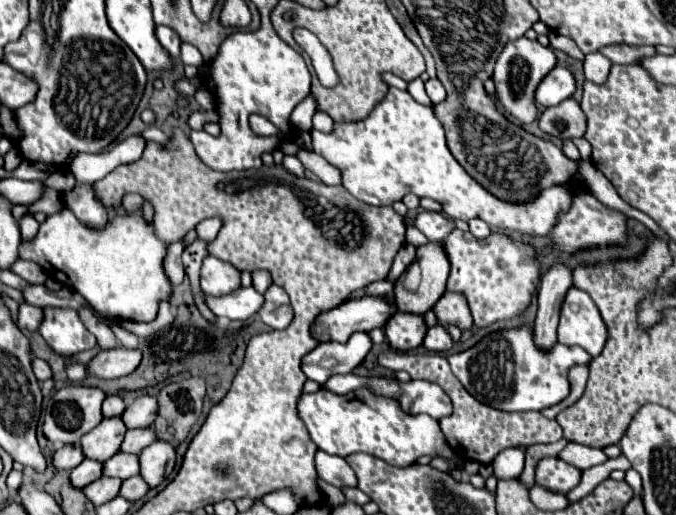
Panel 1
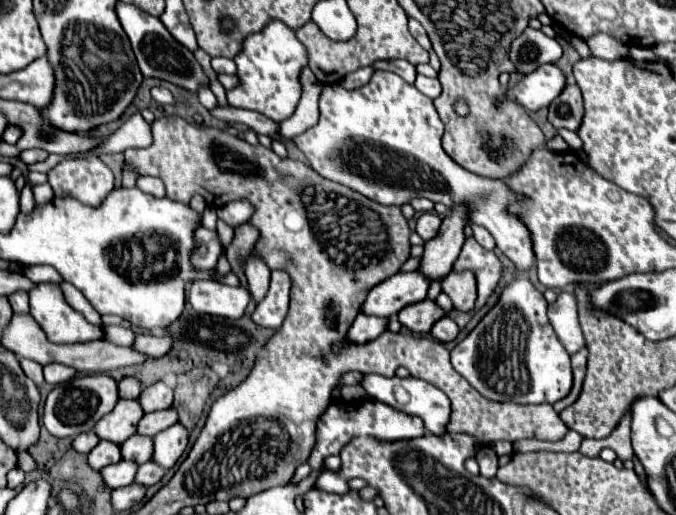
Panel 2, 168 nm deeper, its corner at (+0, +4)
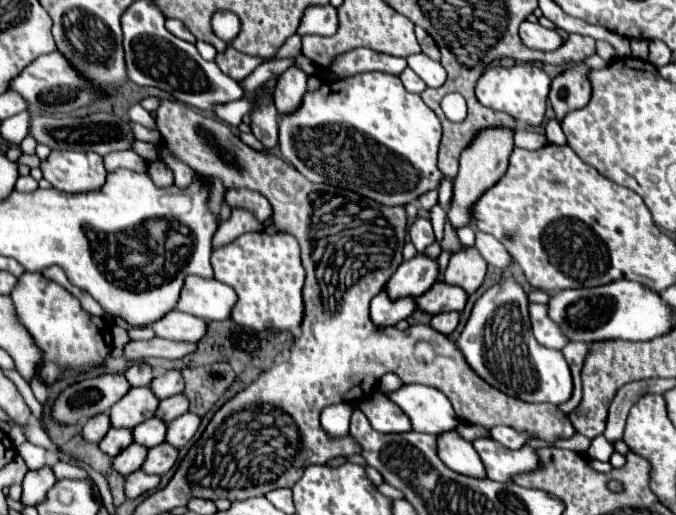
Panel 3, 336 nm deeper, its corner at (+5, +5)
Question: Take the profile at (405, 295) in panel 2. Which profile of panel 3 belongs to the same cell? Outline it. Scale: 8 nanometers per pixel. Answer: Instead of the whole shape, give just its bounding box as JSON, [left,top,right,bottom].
[385,253,439,299]

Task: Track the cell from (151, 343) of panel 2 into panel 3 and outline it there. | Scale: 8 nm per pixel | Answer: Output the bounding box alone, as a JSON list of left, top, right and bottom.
[153,311,207,343]

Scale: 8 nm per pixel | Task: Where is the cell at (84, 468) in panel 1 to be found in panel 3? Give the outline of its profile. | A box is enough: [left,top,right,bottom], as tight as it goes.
[99,427,133,457]

